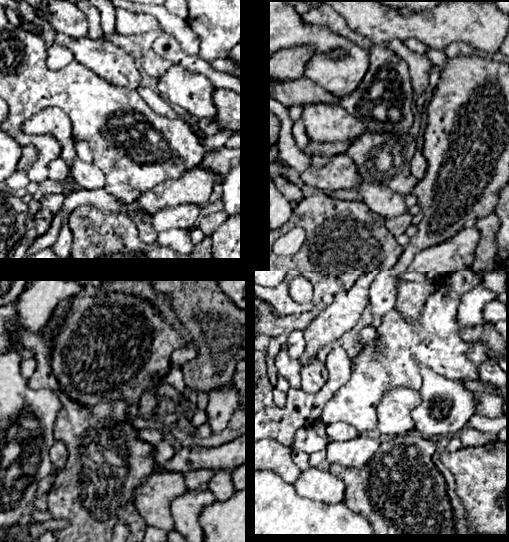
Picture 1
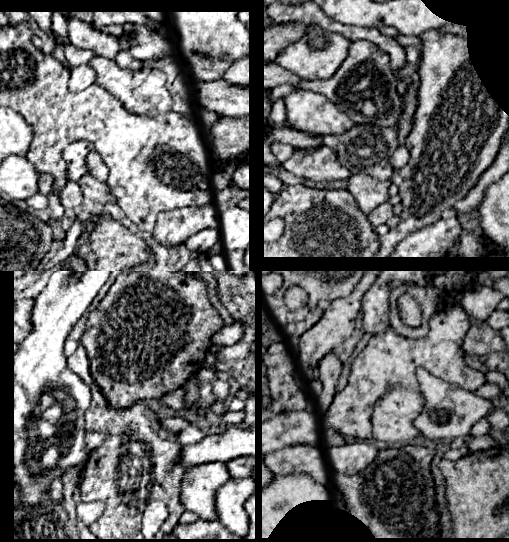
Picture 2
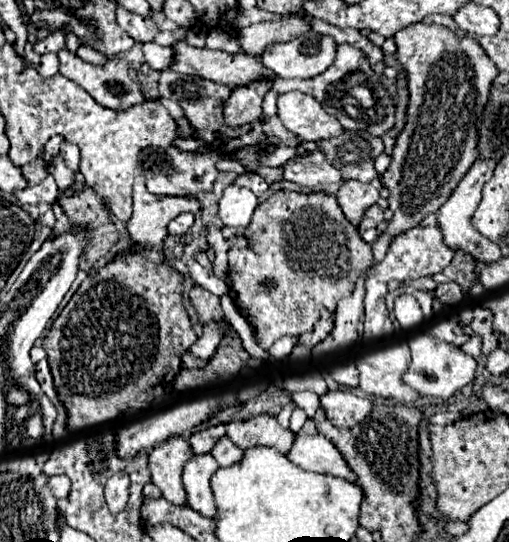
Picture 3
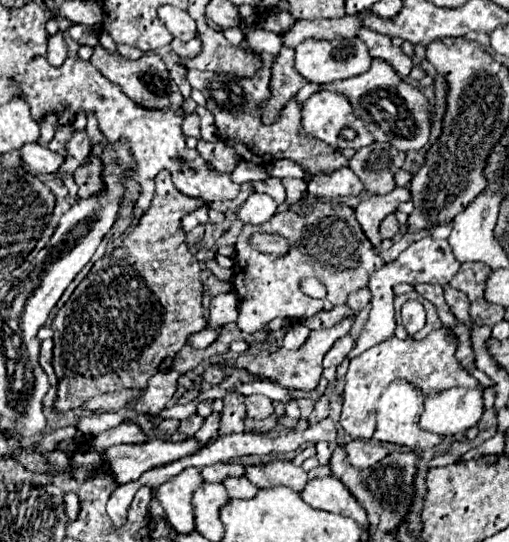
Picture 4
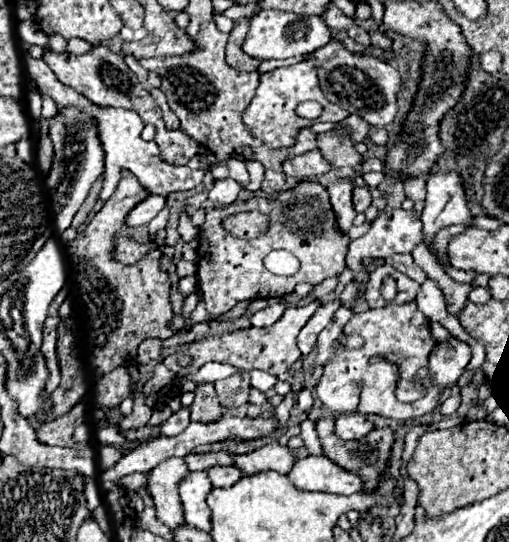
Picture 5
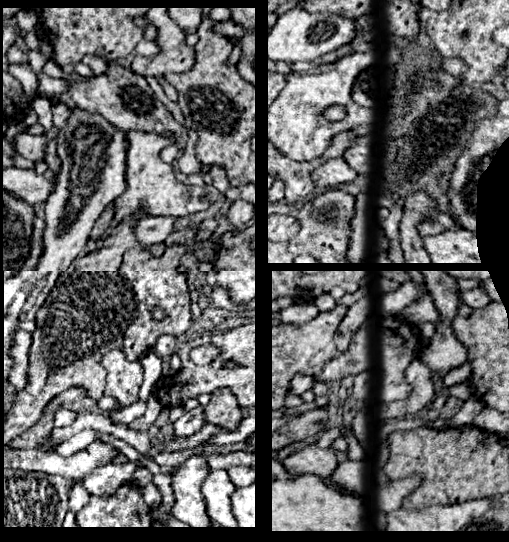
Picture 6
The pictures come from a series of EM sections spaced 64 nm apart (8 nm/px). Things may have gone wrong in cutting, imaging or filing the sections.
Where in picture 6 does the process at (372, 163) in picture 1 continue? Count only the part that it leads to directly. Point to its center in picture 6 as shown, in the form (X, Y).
(360, 155)

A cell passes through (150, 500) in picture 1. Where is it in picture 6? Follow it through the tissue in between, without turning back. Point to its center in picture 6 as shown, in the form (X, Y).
(190, 508)

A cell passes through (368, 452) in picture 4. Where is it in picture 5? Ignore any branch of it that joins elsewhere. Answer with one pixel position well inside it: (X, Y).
(349, 427)

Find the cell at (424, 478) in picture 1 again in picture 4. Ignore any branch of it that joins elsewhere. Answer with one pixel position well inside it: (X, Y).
(386, 491)

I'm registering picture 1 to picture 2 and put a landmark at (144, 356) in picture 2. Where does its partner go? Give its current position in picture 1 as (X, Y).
(109, 372)

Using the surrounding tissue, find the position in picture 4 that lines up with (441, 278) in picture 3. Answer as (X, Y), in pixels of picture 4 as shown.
(449, 285)

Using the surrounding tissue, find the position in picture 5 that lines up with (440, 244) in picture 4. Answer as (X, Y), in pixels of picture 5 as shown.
(412, 212)

